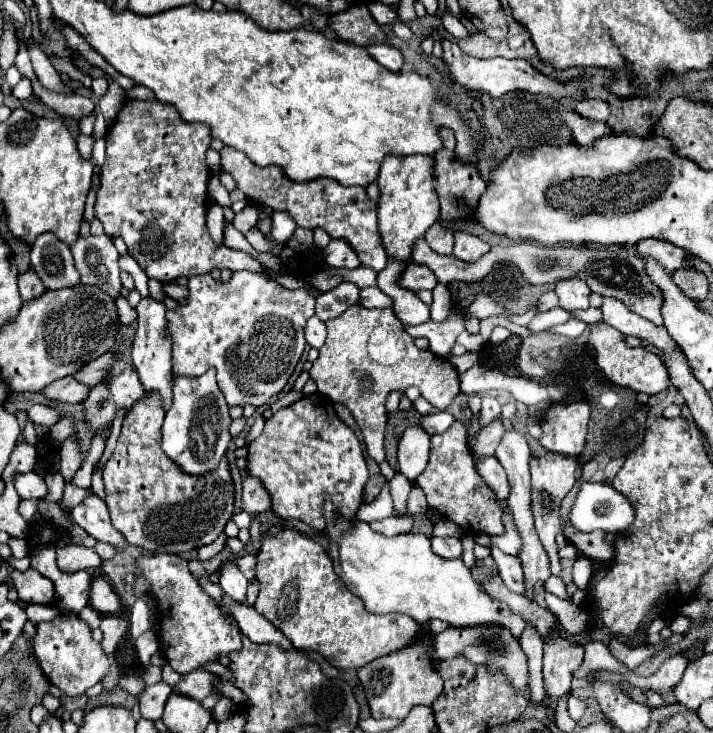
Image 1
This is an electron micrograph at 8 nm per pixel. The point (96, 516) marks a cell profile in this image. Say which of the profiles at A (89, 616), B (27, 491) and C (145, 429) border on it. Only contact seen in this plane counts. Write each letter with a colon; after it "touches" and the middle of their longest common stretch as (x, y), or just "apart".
A: apart
B: apart
C: touches (114, 526)

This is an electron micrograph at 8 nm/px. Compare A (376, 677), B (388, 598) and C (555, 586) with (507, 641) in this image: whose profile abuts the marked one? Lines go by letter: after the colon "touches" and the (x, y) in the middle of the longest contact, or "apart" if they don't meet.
A: touches (431, 649)
B: touches (486, 625)
C: apart

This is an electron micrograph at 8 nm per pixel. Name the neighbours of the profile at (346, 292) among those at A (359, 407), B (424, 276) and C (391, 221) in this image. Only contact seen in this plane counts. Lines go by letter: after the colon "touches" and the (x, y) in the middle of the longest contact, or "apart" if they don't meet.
A: touches (342, 313)
B: apart
C: apart

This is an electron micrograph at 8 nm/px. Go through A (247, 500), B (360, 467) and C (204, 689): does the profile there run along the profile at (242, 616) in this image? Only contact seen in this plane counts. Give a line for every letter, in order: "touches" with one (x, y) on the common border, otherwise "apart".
A: apart
B: apart
C: apart

